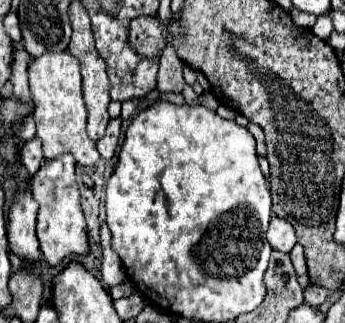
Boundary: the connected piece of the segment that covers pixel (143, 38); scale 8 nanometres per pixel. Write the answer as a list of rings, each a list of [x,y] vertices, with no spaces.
[[[140,16],[132,22],[130,46],[134,46],[134,50],[144,56],[158,56],[164,50],[166,42],[156,16]]]

